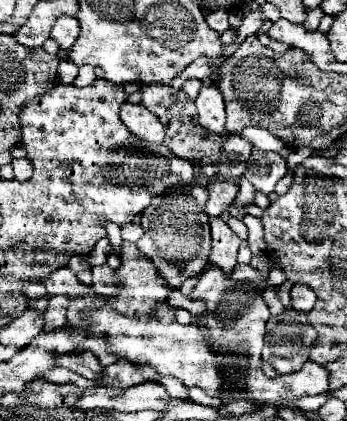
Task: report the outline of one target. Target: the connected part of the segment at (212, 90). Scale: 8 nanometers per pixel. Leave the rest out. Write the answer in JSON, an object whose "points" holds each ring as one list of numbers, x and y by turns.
{"points":[[203,85,195,99,199,121,213,133,225,133,225,99,217,85]]}

